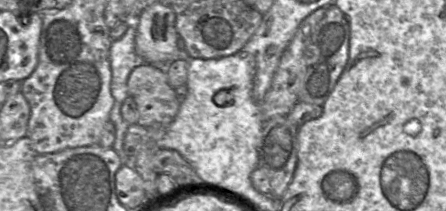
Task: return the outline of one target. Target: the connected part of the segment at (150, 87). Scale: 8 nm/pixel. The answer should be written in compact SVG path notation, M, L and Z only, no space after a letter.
M141 63L131 72L127 86L138 107L139 125L149 128L172 123L181 101L169 84L166 66Z

